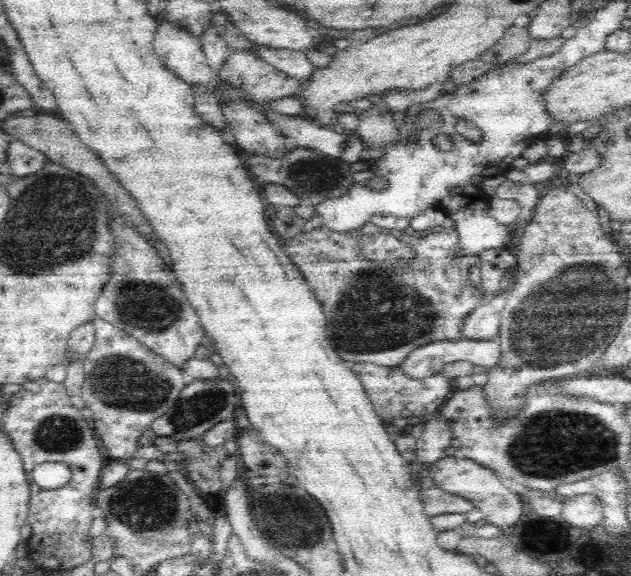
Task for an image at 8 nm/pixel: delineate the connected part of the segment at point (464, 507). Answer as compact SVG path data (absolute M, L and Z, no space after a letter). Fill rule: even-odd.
M439 487L420 490L424 513L433 518L440 514L465 515L475 508L472 502L463 497L453 496Z

